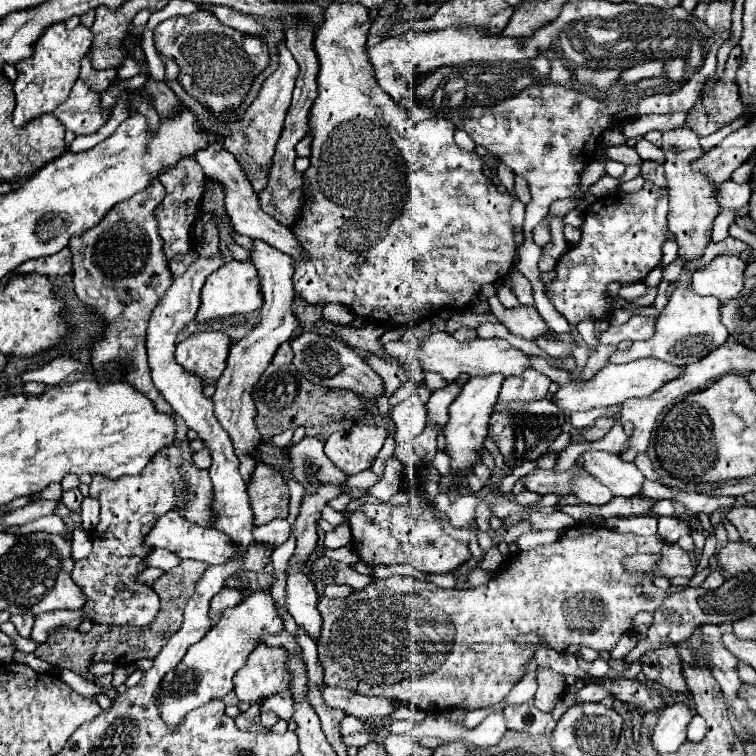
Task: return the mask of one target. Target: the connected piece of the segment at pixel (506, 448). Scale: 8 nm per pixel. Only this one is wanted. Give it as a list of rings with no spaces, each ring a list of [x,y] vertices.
[[[546,398],[538,402],[510,402],[510,408],[504,408],[504,410],[494,408],[488,436],[496,440],[498,450],[504,456],[504,464],[508,468],[514,468],[522,462],[540,458],[548,450],[550,440],[556,440],[556,436],[562,432],[564,420],[566,420],[566,414]]]

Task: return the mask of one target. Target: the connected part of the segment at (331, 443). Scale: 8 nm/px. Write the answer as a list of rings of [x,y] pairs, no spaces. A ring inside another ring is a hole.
[[[356,424],[354,430],[336,432],[328,436],[324,444],[324,452],[336,468],[352,476],[372,466],[386,436],[388,436],[388,430],[380,426]]]

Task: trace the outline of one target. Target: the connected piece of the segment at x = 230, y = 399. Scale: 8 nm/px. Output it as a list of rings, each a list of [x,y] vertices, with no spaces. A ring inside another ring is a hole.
[[[254,240],[250,260],[258,268],[262,294],[264,294],[262,322],[246,338],[232,344],[226,370],[218,378],[216,394],[212,396],[214,406],[216,406],[216,418],[220,420],[222,428],[230,434],[230,440],[234,444],[234,452],[236,452],[236,456],[240,460],[238,470],[240,470],[246,484],[250,482],[254,466],[256,466],[254,454],[256,454],[258,446],[262,444],[262,436],[258,434],[256,424],[254,424],[256,406],[254,406],[252,392],[254,392],[254,386],[260,380],[262,372],[272,362],[272,356],[278,350],[278,346],[282,342],[286,342],[292,336],[292,332],[298,328],[298,320],[296,320],[296,316],[292,314],[292,308],[290,308],[292,300],[294,300],[294,282],[292,282],[294,260],[290,260],[290,256],[286,256],[284,252],[280,252],[274,246],[266,244],[264,240]]]

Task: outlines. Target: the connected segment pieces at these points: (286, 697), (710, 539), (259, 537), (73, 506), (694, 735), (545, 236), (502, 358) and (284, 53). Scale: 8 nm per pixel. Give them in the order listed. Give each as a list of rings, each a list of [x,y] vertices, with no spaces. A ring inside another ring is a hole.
[[[282,692],[278,696],[272,696],[270,700],[266,700],[266,704],[262,704],[262,710],[272,710],[276,712],[282,720],[290,722],[292,718],[292,710],[294,710],[294,700],[290,692]]]
[[[709,534],[706,537],[704,549],[703,549],[703,558],[698,563],[698,566],[695,571],[695,575],[702,572],[709,564],[710,557],[715,554],[716,551],[717,540],[715,534]]]
[[[272,520],[270,524],[254,528],[254,540],[256,542],[268,542],[268,544],[282,545],[290,537],[290,524],[288,520]]]
[[[70,490],[70,492],[64,492],[64,494],[62,494],[62,504],[66,504],[72,512],[80,514],[82,498],[84,498],[84,496],[80,494],[80,490]]]
[[[696,714],[696,716],[690,720],[690,726],[688,726],[688,740],[700,742],[700,740],[704,738],[704,734],[706,734],[706,722],[702,720],[702,716]]]
[[[544,218],[544,220],[534,228],[534,232],[532,232],[532,234],[534,234],[534,244],[536,244],[536,246],[540,246],[540,248],[542,248],[542,246],[546,246],[546,244],[550,242],[550,228],[548,228],[548,220]]]
[[[434,332],[430,338],[422,342],[422,350],[416,356],[426,372],[438,372],[444,376],[446,382],[454,382],[460,374],[468,376],[522,376],[524,370],[530,368],[530,356],[522,350],[512,348],[506,340],[490,338],[490,340],[470,340],[470,342],[456,342],[446,332]]]
[[[284,42],[278,46],[278,52],[280,52],[280,66],[278,66],[278,70],[270,78],[264,80],[258,98],[248,106],[244,118],[238,124],[234,124],[232,132],[222,142],[224,148],[228,152],[232,152],[240,164],[244,164],[244,168],[248,172],[248,178],[250,178],[256,194],[260,194],[266,188],[266,184],[268,184],[268,172],[272,168],[270,154],[274,156],[274,146],[266,146],[266,150],[262,152],[262,156],[254,156],[252,140],[256,136],[258,142],[268,142],[268,144],[276,144],[278,142],[278,138],[282,134],[282,128],[284,128],[284,118],[286,118],[286,112],[288,112],[288,106],[290,106],[290,98],[292,98],[292,90],[294,90],[294,80],[298,76],[298,64],[296,64],[294,56],[290,54],[290,50],[284,46]]]

